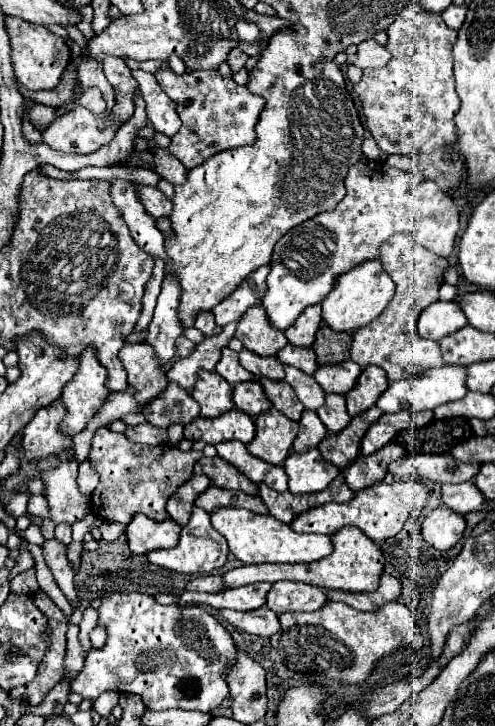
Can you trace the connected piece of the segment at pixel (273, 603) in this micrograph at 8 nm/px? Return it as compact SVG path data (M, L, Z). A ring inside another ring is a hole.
M275 582L267 594L267 606L275 614L315 612L327 604L327 594L315 586L299 582Z

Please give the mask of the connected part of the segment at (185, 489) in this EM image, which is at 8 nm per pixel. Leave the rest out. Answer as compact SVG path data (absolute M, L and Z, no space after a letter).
M203 474L191 476L167 502L167 514L171 520L175 520L179 526L185 526L191 518L193 502L195 498L209 488L209 478L203 478Z

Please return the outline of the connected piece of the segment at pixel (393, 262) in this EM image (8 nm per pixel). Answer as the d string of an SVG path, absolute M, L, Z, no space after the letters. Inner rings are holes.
M407 232L407 234L393 234L379 248L379 262L395 282L395 296L373 322L369 322L367 326L359 328L353 334L351 360L357 362L361 368L367 368L371 364L383 368L389 382L411 378L423 370L443 366L439 344L435 340L421 338L417 332L417 322L421 312L429 304L439 300L439 288L443 284L443 272L447 268L447 260L419 246L413 234Z

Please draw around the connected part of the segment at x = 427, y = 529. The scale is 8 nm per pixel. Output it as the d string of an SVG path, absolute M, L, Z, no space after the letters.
M447 508L433 510L423 520L423 538L437 550L453 548L465 532L465 518Z

